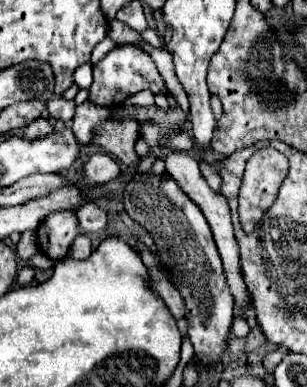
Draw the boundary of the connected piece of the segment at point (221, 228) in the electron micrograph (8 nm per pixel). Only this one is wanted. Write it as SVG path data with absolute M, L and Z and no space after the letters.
M168 152L166 156L166 172L180 184L180 188L200 206L200 210L204 212L212 232L214 232L214 240L216 240L216 246L218 246L218 252L222 256L222 262L224 262L224 274L226 274L226 280L228 280L228 286L230 286L230 292L238 304L240 310L244 310L246 306L246 300L248 300L248 290L244 286L244 280L242 280L242 274L240 274L240 252L238 252L238 242L234 238L234 230L232 230L232 220L230 220L230 208L228 208L228 202L216 194L208 182L204 180L204 176L200 174L200 168L198 168L198 160L192 158L190 154L184 154L184 152Z

